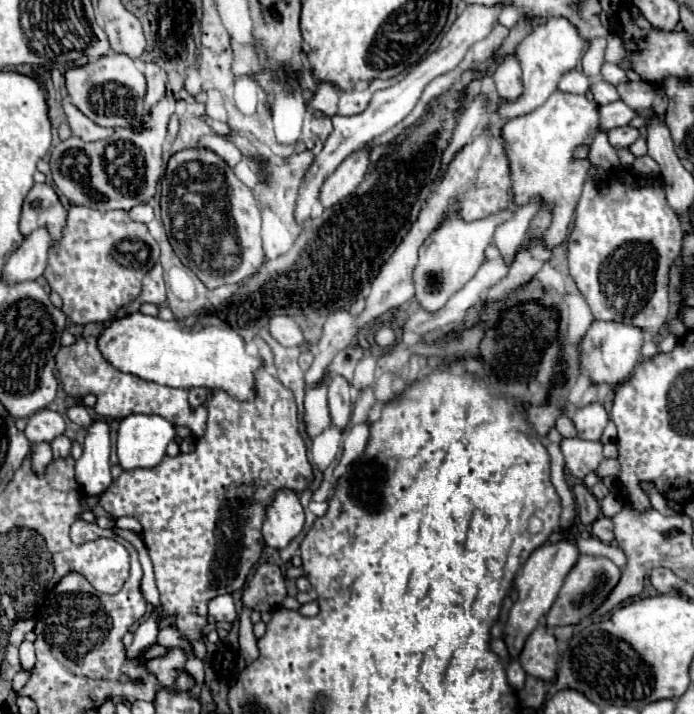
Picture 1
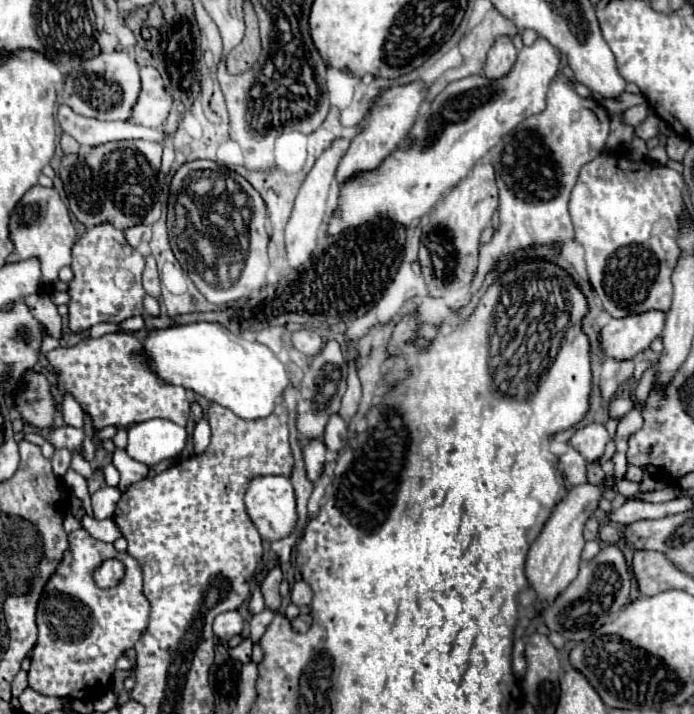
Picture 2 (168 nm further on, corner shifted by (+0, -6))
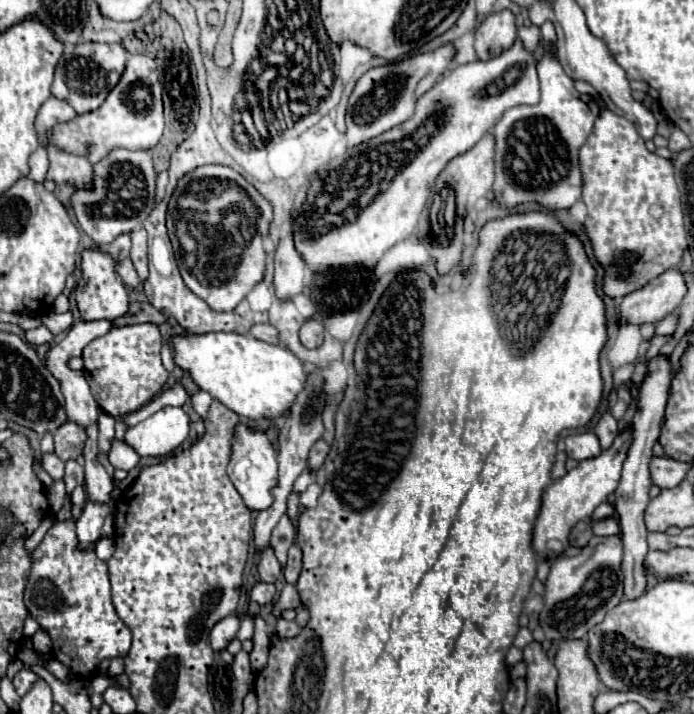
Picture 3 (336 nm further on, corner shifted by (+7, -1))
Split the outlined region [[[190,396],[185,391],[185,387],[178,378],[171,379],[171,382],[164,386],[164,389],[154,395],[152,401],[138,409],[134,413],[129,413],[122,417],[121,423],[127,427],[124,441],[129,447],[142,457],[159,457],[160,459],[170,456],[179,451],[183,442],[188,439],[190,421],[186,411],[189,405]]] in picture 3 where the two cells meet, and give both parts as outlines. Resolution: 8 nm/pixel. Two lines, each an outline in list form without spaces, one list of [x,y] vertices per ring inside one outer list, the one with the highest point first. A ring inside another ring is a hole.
[[[173,378],[170,383],[164,386],[160,393],[154,395],[152,401],[149,401],[147,405],[134,413],[129,413],[129,415],[122,417],[121,423],[127,428],[134,427],[140,421],[161,410],[162,407],[187,407],[189,400],[190,396],[185,391],[185,387],[180,383],[180,380]]]
[[[162,407],[155,414],[129,427],[124,441],[142,457],[170,456],[188,439],[190,421],[187,407]]]

